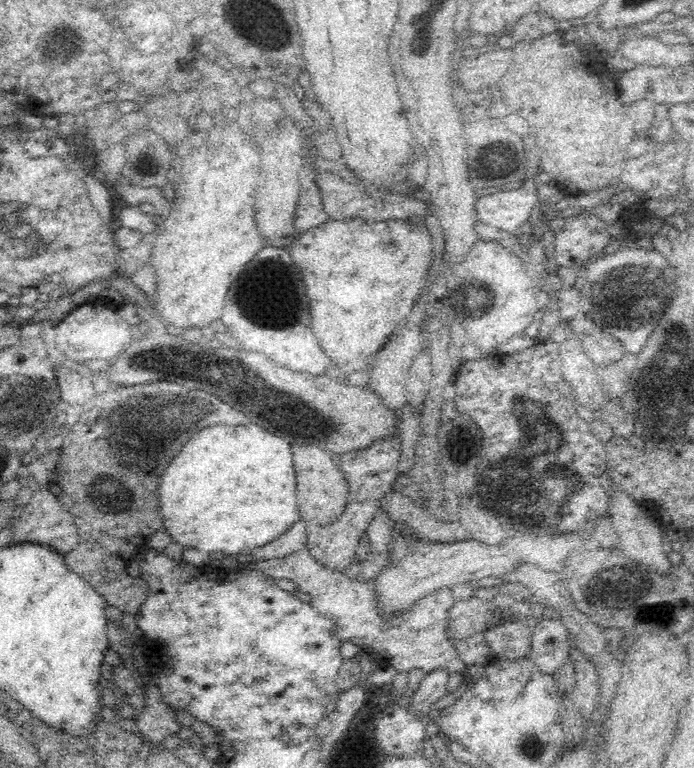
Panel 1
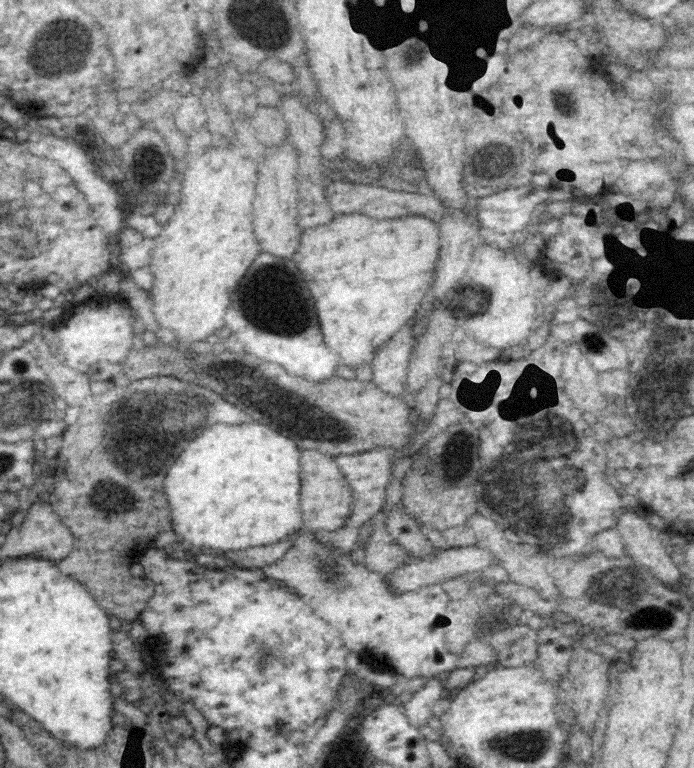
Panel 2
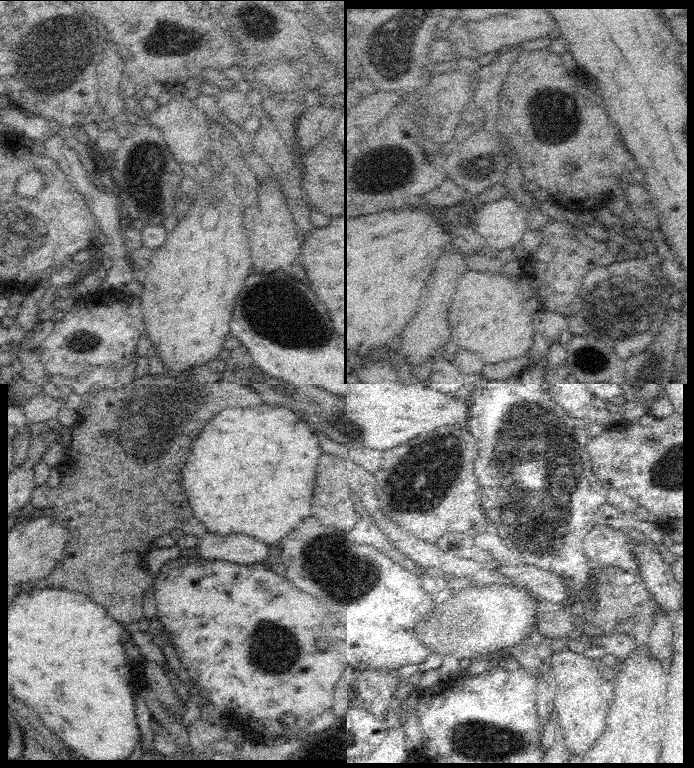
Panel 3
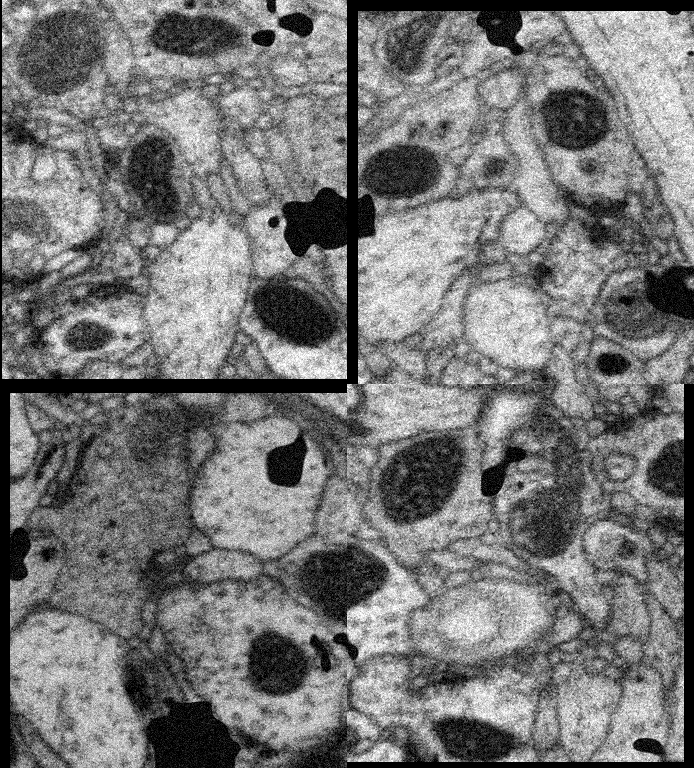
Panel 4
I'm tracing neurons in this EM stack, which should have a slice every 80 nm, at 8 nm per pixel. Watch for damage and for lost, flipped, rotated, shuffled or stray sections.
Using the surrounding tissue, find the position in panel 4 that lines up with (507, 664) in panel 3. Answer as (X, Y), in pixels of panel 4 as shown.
(509, 663)

